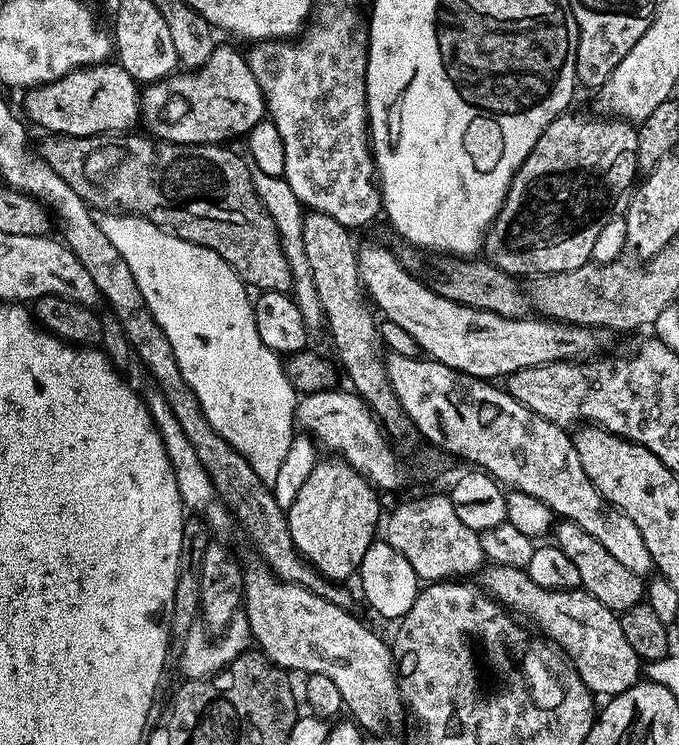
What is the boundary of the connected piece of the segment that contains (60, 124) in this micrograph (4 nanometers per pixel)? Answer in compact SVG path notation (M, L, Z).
M118 62L95 64L90 68L79 68L49 84L39 84L37 88L27 89L24 108L28 111L27 119L45 128L48 134L56 136L106 136L109 134L124 134L141 119L140 115L141 89L138 82Z

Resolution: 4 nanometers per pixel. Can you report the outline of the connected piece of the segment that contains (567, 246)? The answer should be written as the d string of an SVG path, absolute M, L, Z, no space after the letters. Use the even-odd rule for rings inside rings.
M568 115L557 116L544 127L538 142L513 174L500 212L484 238L482 252L488 263L513 278L535 278L541 274L573 272L584 267L592 260L594 242L598 242L602 226L606 226L613 216L628 211L628 202L638 180L637 129L623 118L603 120L600 116Z

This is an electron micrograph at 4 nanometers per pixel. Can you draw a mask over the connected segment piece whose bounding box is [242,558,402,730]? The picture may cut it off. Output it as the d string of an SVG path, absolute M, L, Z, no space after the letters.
M253 558L243 565L244 598L242 614L249 622L251 639L255 647L271 664L277 668L295 674L326 674L338 686L338 694L342 694L344 708L352 711L351 719L361 729L376 728L380 724L380 716L384 720L392 720L402 712L400 685L396 683L396 669L392 658L391 647L376 632L371 632L356 616L351 616L347 607L340 607L324 599L322 596L304 588L301 584L289 583L277 579L275 573L260 558Z

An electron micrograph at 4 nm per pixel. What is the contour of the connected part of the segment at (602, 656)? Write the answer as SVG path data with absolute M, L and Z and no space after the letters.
M501 564L485 567L479 573L478 584L505 608L516 614L521 612L525 621L533 620L541 628L537 629L571 660L582 682L594 694L600 695L601 692L604 698L611 698L633 688L641 679L642 661L638 654L634 654L630 642L626 642L619 615L602 606L602 602L588 592L546 590L534 583L525 569Z

